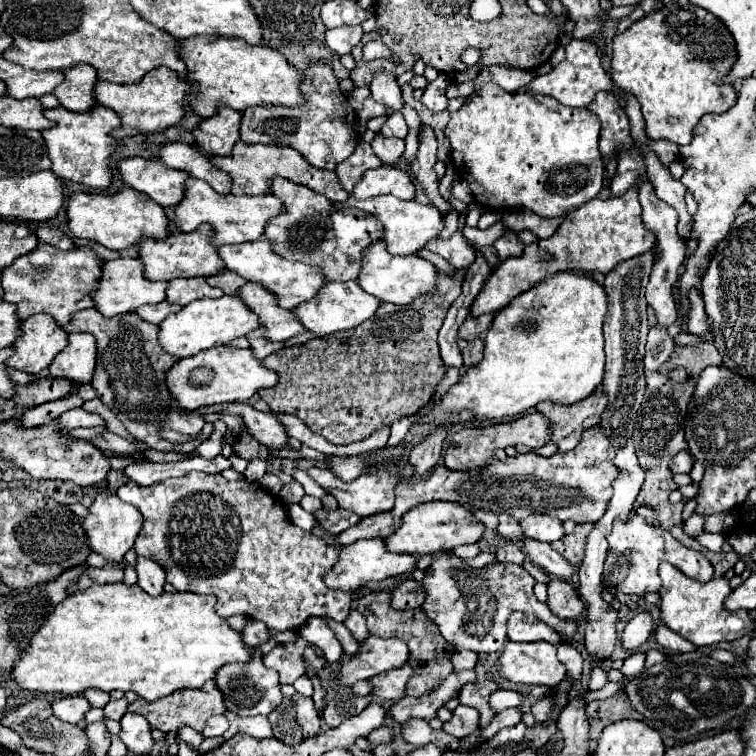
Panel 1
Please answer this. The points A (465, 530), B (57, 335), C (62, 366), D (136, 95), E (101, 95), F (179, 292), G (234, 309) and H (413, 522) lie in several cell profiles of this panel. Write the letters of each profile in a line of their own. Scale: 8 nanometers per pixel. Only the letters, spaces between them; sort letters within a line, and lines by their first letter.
A H
B
C
D E
F
G

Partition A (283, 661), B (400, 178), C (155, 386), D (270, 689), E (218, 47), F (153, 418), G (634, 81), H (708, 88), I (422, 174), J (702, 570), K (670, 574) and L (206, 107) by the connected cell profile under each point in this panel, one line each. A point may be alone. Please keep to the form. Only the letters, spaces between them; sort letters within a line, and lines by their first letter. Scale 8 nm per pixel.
A
B
C F
D
E L
G H
I
J
K

